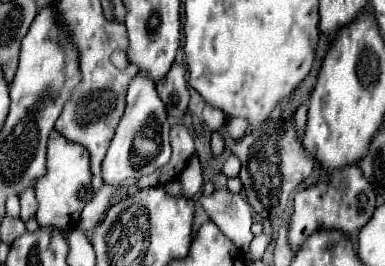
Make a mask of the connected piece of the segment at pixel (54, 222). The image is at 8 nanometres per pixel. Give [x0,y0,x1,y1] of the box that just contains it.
[35,132,93,228]

